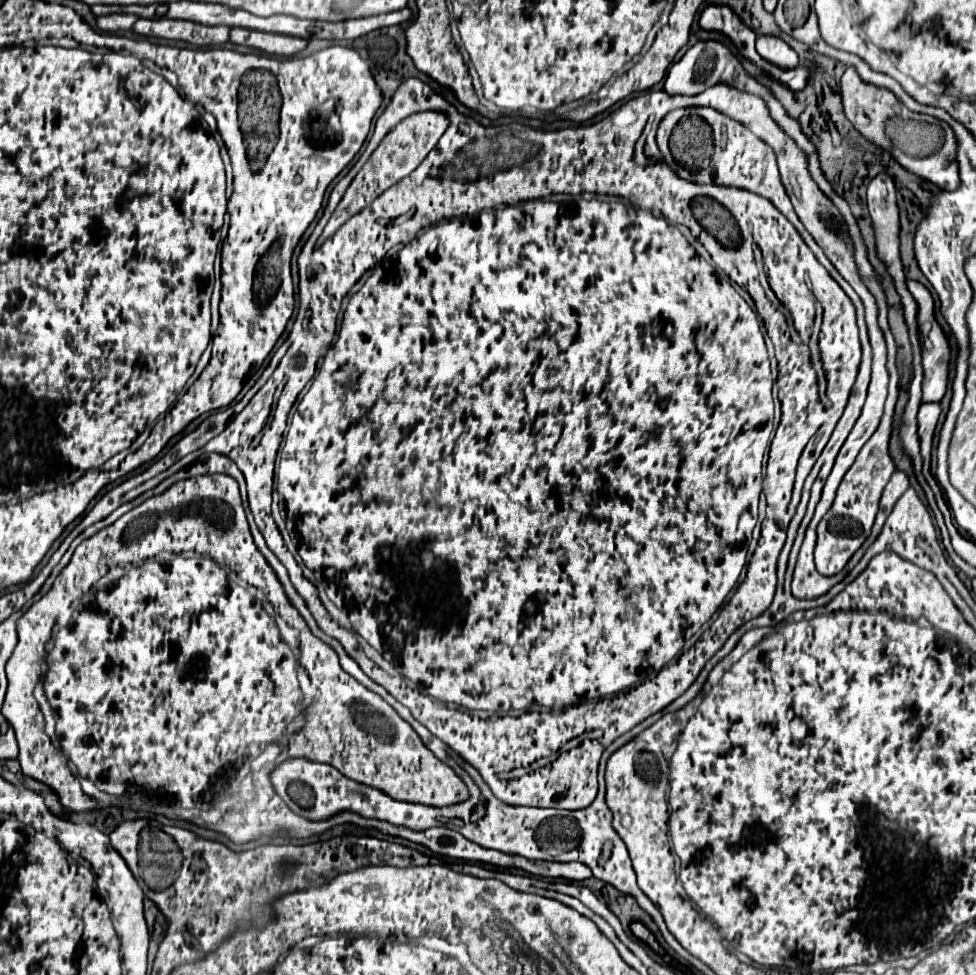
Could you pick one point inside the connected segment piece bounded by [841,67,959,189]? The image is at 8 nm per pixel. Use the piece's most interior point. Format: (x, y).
(924, 145)

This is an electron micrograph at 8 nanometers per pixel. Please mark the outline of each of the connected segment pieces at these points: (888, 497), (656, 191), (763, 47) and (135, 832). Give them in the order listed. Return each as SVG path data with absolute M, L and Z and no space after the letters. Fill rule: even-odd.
M895 471L895 475L891 477L891 481L887 483L885 491L883 491L883 501L879 503L879 513L877 513L877 519L875 519L875 527L877 531L881 531L885 519L889 517L893 505L897 503L897 499L909 489L909 479L903 471Z
M407 79L407 81L403 81L403 83L401 83L401 87L399 87L399 89L397 89L397 93L395 93L395 95L393 95L393 99L391 99L391 103L389 103L389 105L387 105L387 109L385 109L385 111L383 111L383 115L381 115L381 117L379 117L379 119L377 119L377 123L375 123L375 131L379 131L379 129L381 129L381 131L383 131L383 133L381 133L381 137L383 137L383 135L387 135L387 133L389 133L389 131L391 131L391 129L393 129L393 127L395 127L395 125L397 125L397 123L401 123L401 119L405 119L405 117L409 117L409 115L413 115L413 113L421 113L421 111L441 111L441 113L445 113L445 115L447 115L447 119L449 119L449 123L451 123L451 125L449 125L449 129L447 129L447 131L445 131L445 133L443 133L443 137L441 137L441 141L443 141L443 143L445 143L445 145L441 145L441 141L439 141L439 143L437 143L437 147L435 147L435 149L433 149L433 151L431 151L431 153L429 153L429 157L425 157L425 161L423 161L423 163L421 163L421 165L419 165L419 167L417 167L417 169L415 169L415 171L413 171L413 173L411 173L411 175L407 175L407 177L405 177L405 179L403 179L403 181L399 181L399 183L395 183L395 185L393 185L393 187L391 187L391 189L387 189L387 191L385 191L385 193L381 193L381 195L379 195L379 197L377 197L377 199L375 199L375 201L373 201L373 203L371 203L371 205L369 205L369 207L365 207L365 209L363 209L363 211L359 211L359 213L357 213L357 215L353 215L353 217L351 217L351 219L349 219L349 221L345 221L345 223L343 223L343 225L341 225L341 227L339 227L339 229L337 229L337 231L335 231L335 235L333 235L333 237L331 237L331 239L327 239L327 241L325 241L325 245L321 245L321 247L319 247L319 249L321 249L321 251L319 251L319 249L317 249L317 251L315 251L315 253L317 253L317 255L315 255L315 253L313 253L313 259L315 259L315 261L317 261L317 263L323 263L323 267L324 267L324 269L323 269L323 281L318 281L318 282L319 282L319 283L317 283L317 285L310 285L310 291L311 291L311 293L312 293L312 295L313 295L313 296L312 296L312 300L311 300L311 304L310 304L310 310L311 310L311 312L310 312L310 311L308 311L308 312L307 312L307 313L311 313L311 315L310 315L310 318L308 318L308 317L306 317L306 318L304 318L304 320L303 320L303 327L308 327L308 324L309 324L309 329L310 329L310 331L308 331L308 333L307 333L307 334L304 334L304 333L303 333L303 334L302 334L302 337L300 337L300 339L296 339L296 340L294 340L294 341L293 341L293 342L292 342L292 344L291 344L291 345L290 345L290 347L289 347L289 348L288 348L288 350L287 350L287 352L286 352L286 354L285 354L285 355L284 355L284 357L283 357L283 358L282 358L282 359L281 359L281 361L280 361L280 363L279 363L279 365L278 365L278 366L277 366L277 368L276 368L276 369L275 369L275 371L274 371L274 372L273 372L273 374L272 374L272 376L271 376L271 377L270 377L270 378L269 378L269 380L268 380L268 381L267 381L267 382L266 382L266 384L265 384L265 385L264 385L264 386L263 386L263 387L262 387L262 388L261 388L261 389L260 389L260 390L259 390L259 391L258 391L258 392L257 392L257 393L256 393L256 394L255 394L255 396L254 396L254 397L269 397L269 393L273 393L273 392L274 392L274 390L275 390L275 389L276 389L276 391L275 391L275 393L274 393L274 396L273 396L273 404L272 404L272 403L271 403L271 406L272 406L272 407L271 407L271 409L269 409L269 415L270 415L270 416L269 416L269 419L267 419L267 423L266 423L266 424L265 424L265 425L249 425L249 429L239 429L239 431L233 431L233 429L231 429L231 425L227 425L227 427L225 427L225 431L223 431L223 433L221 433L221 435L217 435L217 437L215 437L215 439L213 439L213 441L209 441L209 443L207 443L207 445L205 445L205 446L204 446L204 447L203 447L203 448L201 448L201 449L198 449L198 450L196 450L196 451L194 451L194 452L192 452L192 453L190 453L190 454L188 454L188 455L186 455L186 456L185 456L185 457L183 457L183 458L182 458L182 459L179 459L179 461L177 461L177 459L173 459L173 457L169 457L169 451L168 451L168 453L166 453L166 454L165 454L165 455L164 455L164 456L163 456L163 457L165 457L165 461L173 461L173 463L171 463L171 465L169 465L169 467L167 467L167 470L166 470L166 469L165 469L165 471L159 471L159 469L161 469L161 463L159 463L159 459L158 459L158 460L157 460L157 461L156 461L156 462L154 462L154 463L153 463L153 464L152 464L152 466L150 466L150 467L149 467L149 468L148 468L148 469L147 469L147 470L146 470L146 471L144 471L144 472L142 472L142 473L140 473L140 474L138 474L138 475L136 475L136 476L133 476L133 477L131 477L131 478L129 478L129 479L128 479L128 480L126 480L126 481L124 481L124 482L123 482L123 483L121 483L121 485L119 485L119 486L117 486L117 487L115 487L115 488L113 488L113 489L112 489L112 490L110 490L110 491L109 491L109 492L107 492L107 493L106 493L106 494L105 494L105 495L104 495L104 496L103 496L103 497L102 497L102 498L101 498L101 499L100 499L100 500L99 500L99 501L98 501L98 502L97 502L97 503L96 503L96 504L95 504L95 506L94 506L94 507L93 507L93 508L92 508L92 509L91 509L91 510L90 510L90 511L89 511L89 512L88 512L88 513L87 513L87 514L86 514L86 515L85 515L85 517L84 517L84 518L83 518L83 519L82 519L82 520L81 520L81 521L80 521L80 523L79 523L79 524L78 524L78 525L77 525L77 526L76 526L76 527L75 527L75 528L74 528L74 529L73 529L73 530L72 530L72 531L71 531L71 532L70 532L70 534L69 534L69 535L68 535L68 536L67 536L67 537L66 537L66 538L65 538L65 539L64 539L64 541L63 541L63 542L62 542L62 543L61 543L61 545L60 545L60 547L59 547L59 548L58 548L58 549L57 549L57 551L56 551L56 552L55 552L55 553L54 553L54 554L53 554L53 555L52 555L52 557L51 557L51 558L50 558L50 560L49 560L49 561L48 561L48 563L47 563L47 564L46 564L46 565L45 565L45 566L44 566L44 567L43 567L43 568L42 568L42 570L41 570L41 571L47 571L47 578L48 578L48 577L49 577L49 575L50 575L50 574L51 574L51 572L52 572L52 570L53 570L53 568L54 568L54 567L55 567L55 566L56 566L56 565L57 565L57 564L58 564L58 563L59 563L59 561L60 561L60 560L61 560L61 558L62 558L62 556L63 556L63 555L64 555L64 553L65 553L65 552L66 552L66 551L67 551L67 550L68 550L68 548L69 548L69 546L70 546L70 544L71 544L71 543L72 543L72 541L73 541L73 540L74 540L74 539L75 539L75 538L76 538L76 537L77 537L77 536L78 536L78 535L79 535L79 534L80 534L80 533L82 533L82 532L83 532L83 531L84 531L84 530L85 530L85 529L86 529L86 528L87 528L87 527L89 527L89 526L91 526L91 525L92 525L92 524L94 524L94 523L96 523L96 522L98 522L98 521L100 521L100 520L102 520L102 519L104 519L104 518L105 518L105 517L107 517L107 516L108 516L108 515L110 515L110 514L111 514L111 513L112 513L112 512L113 512L113 511L114 511L114 510L115 510L115 509L117 509L117 508L118 508L118 507L119 507L119 505L120 505L120 506L121 506L121 505L122 505L122 504L124 504L124 503L125 503L125 502L129 502L129 501L132 501L132 500L133 500L133 499L135 499L135 498L136 498L136 497L138 497L138 496L139 496L139 495L141 495L141 494L142 494L142 493L144 493L144 492L146 492L146 491L148 491L148 490L150 490L150 489L152 489L152 488L154 488L154 487L156 487L156 486L157 486L157 485L158 485L158 484L159 484L159 483L161 483L161 482L162 482L162 481L163 481L163 480L165 480L165 479L166 479L166 478L168 478L168 477L169 477L169 476L171 476L171 475L173 475L173 474L174 474L174 473L176 473L176 472L178 472L178 471L180 471L180 470L181 470L181 469L184 469L184 468L187 468L187 467L189 467L189 465L191 465L191 464L192 464L192 463L194 463L194 462L195 462L195 461L196 461L196 460L197 460L197 459L198 459L198 458L199 458L199 456L200 456L200 455L202 455L202 454L203 454L203 453L223 453L223 455L227 455L227 457L231 457L231 459L233 459L233 461L235 461L235 463L237 463L237 467L239 467L239 469L241 469L241 473L243 473L243 475L244 475L244 477L245 477L245 481L246 481L246 487L247 487L247 496L248 496L248 504L249 504L249 509L250 509L250 510L251 510L251 513L253 513L253 517L254 517L254 520L255 520L255 523L256 523L256 525L257 525L257 527L259 527L259 531L261 531L261 533L263 533L263 537L265 537L265 541L267 541L267 545L269 545L269 549L271 549L271 551L273 551L273 553L275 553L275 555L277 555L277 557L279 557L279 561L281 561L281 563L283 563L283 565L285 565L285 567L287 567L287 571L289 571L289 577L291 577L291 581L293 581L293 585L295 585L295 589L297 589L297 591L299 591L299 595L301 595L301 597L303 597L303 599L305 599L305 601L307 601L307 607L309 607L309 609L311 609L311 613L313 613L313 617L315 617L315 621L317 621L317 625L319 625L319 627L321 627L321 629L323 629L323 631L325 631L325 633L327 633L327 635L331 635L331 637L335 637L335 639L337 639L337 641L339 641L339 643L341 643L341 645L343 645L343 649L345 649L345 651L347 651L347 655L349 655L349 657L351 657L351 659L355 659L355 661L357 661L357 663L359 663L359 667L361 667L361 669L363 669L363 673L365 673L365 675L367 675L367 677L371 677L371 679L373 679L373 681L375 681L375 683L379 683L379 685L381 685L381 687L385 687L385 689L387 689L387 691L389 691L389 693L391 693L391 695L393 695L393 697L395 697L395 699L397 699L397 701L399 701L399 703L403 703L403 705L405 705L405 707L409 707L409 709L411 709L411 713L413 713L413 717L415 717L415 719L417 719L417 721L419 721L419 723L421 723L421 725L425 725L425 727L427 727L427 729L429 729L429 731L431 731L431 733L433 733L433 735L435 735L435 737L439 737L439 739L441 739L441 741L443 741L443 743L447 743L447 745L449 745L449 747L451 747L451 749L453 749L453 751L457 751L457 753L459 753L459 755L461 755L461 757L463 757L463 759L465 759L465 761L469 761L469 763L471 763L471 765L473 765L473 767L475 767L475 769L477 769L477 771L479 771L479 773L481 773L481 775L483 775L483 779L485 779L485 781L487 781L487 785L489 785L489 787L491 787L491 791L493 791L493 793L495 793L495 795L497 795L497 797L499 797L499 799L501 799L501 801L505 801L505 803L507 803L507 805L527 805L527 807L553 807L553 809L583 809L583 807L589 807L589 805L591 805L591 803L593 803L593 799L595 799L595 795L597 795L597 765L599 765L599 759L601 759L601 753L603 753L603 751L605 751L605 747L609 747L609 745L611 745L611 743L613 743L613 741L615 741L615 739L617 739L617 737L619 737L619 735L623 735L623 733L625 733L625 731L629 731L629 729L633 729L633 727L635 727L635 725L639 725L639 723L641 723L641 721L643 721L643 719L647 719L647 717L649 717L649 715L653 715L653 713L657 713L657 711L661 711L661 709L663 709L663 707L667 707L667 705L669 705L669 703L671 703L671 701L675 701L675 699L677 699L677 697L679 697L679 695L681 695L681 693L685 693L685 691L687 691L687 687L689 687L689 685L691 685L691 683L693 683L693 681L695 681L695 679L697 679L697 675L699 675L699 673L701 673L701 669L703 669L703 667L705 667L705 663L707 663L707 661L709 661L709 659L711 659L711 657L713 657L713 655L715 655L715 653L717 653L717 651L719 651L719 649L721 649L721 647L723 647L723 643L725 643L725 641L727 641L727 637L729 637L729 635L731 635L731 633L733 633L733 632L734 632L734 631L735 631L735 630L736 630L736 629L737 629L737 628L739 628L739 627L741 627L741 625L743 625L743 623L745 623L745 621L749 621L749 619L753 619L753 617L757 617L757 615L761 615L761 613L763 613L763 611L765 611L765 609L767 609L767 607L769 607L769 605L771 605L771 601L773 601L773 597L774 597L774 595L775 595L775 585L777 585L777 573L775 573L775 571L777 571L777 557L779 557L779 553L781 553L781 549L783 549L783 543L785 543L785 531L787 531L787 521L769 521L769 517L765 517L765 515L766 515L766 513L765 513L765 511L766 511L766 497L765 497L765 495L764 495L764 494L761 494L761 492L763 492L763 484L762 484L762 482L763 482L763 475L765 475L765 477L769 477L769 493L773 493L773 489L777 489L777 485L773 485L773 473L769 473L769 469L767 469L767 473L766 473L766 466L767 466L767 461L768 461L768 458L769 458L769 457L777 457L777 461L781 461L781 465L777 465L777 469L781 469L781 481L793 481L793 479L795 479L795 469L789 469L789 461L799 461L799 457L801 457L801 451L803 451L803 449L805 449L805 445L807 445L807 441L809 441L809 439L811 439L811 437L813 437L813 435L815 435L815 433L817 433L817 430L818 430L818 429L819 429L819 428L820 428L820 426L821 426L821 425L822 425L822 424L823 424L823 423L824 423L824 419L825 419L825 414L826 414L826 412L825 412L825 410L826 410L826 409L828 409L828 408L829 408L829 407L830 407L830 406L831 406L831 415L839 415L839 417L841 417L841 413L843 413L843 407L845 407L845 405L847 405L847 399L849 399L849 393L851 393L851 387L853 387L853 383L855 383L855 377L857 377L857 369L859 369L859 361L861 361L861 345L859 345L859 331L857 331L857 323L855 323L855 307L853 307L853 303L851 303L851 301L849 301L849 297L847 297L847 295L845 295L845 293L843 293L843 289L841 289L841 287L839 287L839 285L837 285L837 283L835 283L835 281L833 281L833 279L831 279L831 275L829 275L829 273L827 273L827 271L825 271L825 269L823 269L823 267L821 267L821 265L819 265L819 261L817 261L817 259L815 259L815 257L813 257L813 253L809 253L809 249L807 249L807 245L805 245L805 241L803 241L803 239L801 239L801 235L799 235L799 233L797 233L797 229L795 229L795 227L793 227L793 225L791 225L791 223L789 223L789 221L787 221L787 217L785 217L785 215L781 215L781 213L779 213L779 211L777 211L777 209L773 209L773 205L769 205L769 201L765 201L765 199L763 199L763 197L757 197L757 195L755 195L755 193L743 193L743 191L741 191L741 189L727 189L727 187L719 187L719 185L689 185L689 181L681 181L681 179L679 179L679 177L677 177L677 175L675 175L675 173L673 173L673 171L671 171L671 169L669 169L669 167L667 167L667 165L665 165L665 161L661 161L661 153L659 153L659 147L657 147L657 143L655 143L655 139L653 139L653 137L649 137L649 141L647 141L647 145L645 145L645 157L647 157L647 159L645 159L645 161L647 161L647 163L645 163L645 165L637 165L637 163L635 163L635 149L633 149L633 155L627 155L627 153L625 153L625 151L623 151L623 149L619 149L619 145L617 145L617 143L615 143L615 135L613 135L613 133L611 133L611 117L607 117L607 119L603 119L603 121L599 121L599 123L595 123L595 125L591 125L591 127L569 127L569 128L565 128L565 129L561 129L561 130L556 130L556 131L542 131L542 130L535 130L535 129L534 129L534 128L531 128L531 127L528 127L528 126L524 126L524 125L521 125L521 124L518 124L518 123L512 123L512 124L510 124L510 125L501 125L501 126L494 126L494 127L484 127L484 128L486 128L486 136L485 136L485 137L495 137L495 135L499 135L499 133L513 133L513 135L515 135L515 137L519 137L519 138L520 138L520 139L525 139L525 141L529 141L529 143L535 143L535 145L533 145L533 151L531 151L531 153L529 153L529 157L527 157L527 155L521 155L521 161L517 161L517 165L515 165L515 167L511 167L511 169L509 169L509 171L499 171L499 173L495 173L495 175L485 175L485 177L479 177L479 179L463 179L463 177L461 177L461 175L459 175L459 173L461 173L461 165L463 165L463 163L461 163L461 161L465 161L465 159L459 159L459 153L461 153L461 151L463 151L463 149L465 149L465 145L471 145L471 143L473 143L473 145L475 145L475 143L477 143L477 141L479 141L479 145L481 145L481 139L485 139L485 137L481 137L481 138L478 138L478 139L475 139L475 140L472 140L472 138L471 138L471 136L470 136L470 135L469 135L469 132L468 132L468 133L467 133L467 134L463 134L463 133L461 133L461 129L459 129L459 125L461 125L461 123L463 123L463 121L465 121L465 119L467 119L467 117L465 117L465 115L459 115L459 113L457 113L457 111L455 111L455 107L453 107L453 105L449 105L449 103L447 103L447 101L445 101L445 99L443 99L443 97L441 97L441 95L437 95L437 93L435 93L435 91L433 91L433 89L431 89L431 87L429 87L429 85L427 85L427 83L423 83L423 81L419 81L419 79ZM555 195L561 195L561 201L555 201ZM701 195L703 195L703 197L711 197L711 199L715 199L715 201L719 201L719 203L721 203L721 205L725 205L725 207L727 207L727 209L733 209L733 213L731 213L731 215L733 215L733 217L735 217L735 219L737 219L737 213L741 213L741 221L739 221L739 225L741 225L741 233L743 233L743 239L745 239L745 241L743 241L743 245L741 245L741 247L739 247L739 249L735 249L735 251L731 251L731 249L723 249L723 247L721 247L721 245L719 245L719 243L717 243L717 241L715 241L715 237L711 237L711 235L709 235L709 233L707 233L707 231L705 231L705 229L703 229L703 227L701 227L701 225L699 225L699 223L697 223L697 219L695 219L695 217L693 217L693 213L691 213L691 201L693 201L693 197L701 197ZM653 209L659 209L659 211L661 211L661 213L663 213L663 215L665 215L665 219L669 219L669 221L673 221L673 223L683 223L683 225L682 225L682 226L680 226L680 225L679 225L679 227L678 227L678 226L677 226L677 227L676 227L676 226L675 226L675 227L673 227L673 225L669 225L669 223L667 223L667 221L663 221L663 219L657 219L657 217L653 217L653 215L651 215L651 211L653 211ZM700 243L701 243L701 245L703 245L703 247L705 247L705 249L707 249L707 251L709 251L709 253L711 253L711 259L713 259L713 265L715 265L715 267L719 267L719 269L723 269L723 271L725 271L725 273L727 273L727 275L729 275L729 277L731 277L731 279L733 279L733 281L735 281L735 283L737 283L737 285L739 285L739 287L743 287L743 289L745 289L745 291L747 291L747 293L749 293L749 295L751 295L751 299L753 299L753 301L755 301L755 309L757 309L757 313L759 313L759 317L761 317L761 319L763 319L763 325L765 325L765 331L767 331L767 334L768 334L768 335L769 335L769 337L770 337L770 338L771 338L771 341L772 341L772 343L773 343L773 347L775 347L775 357L776 357L776 359L777 359L777 369L779 369L779 377L777 377L777 387L779 387L779 399L778 399L778 388L776 388L776 386L775 386L775 385L774 385L774 396L775 396L775 397L774 397L774 398L775 398L775 401L776 401L776 404L777 404L777 405L778 405L778 407L777 407L777 408L779 408L779 410L775 410L775 412L774 412L774 400L773 400L773 397L771 397L771 387L773 387L773 381L771 381L771 369L769 369L769 357L768 357L768 352L767 352L767 347L765 347L765 341L763 341L763 333L761 333L761 327L759 327L759 321L757 321L757 315L755 315L755 313L753 313L753 309L751 309L751 307L749 307L749 305L747 305L747 303L745 303L745 301L743 301L743 297L741 297L741 295L739 295L739 293L737 293L737 291L735 291L735 289L733 289L733 287L731 287L731 283L729 283L729 281L725 281L725 277L719 277L719 273L717 273L717 269L715 269L715 267L713 267L713 265L711 265L711 263L707 263L707 260L704 260L704 259L705 259L705 258L704 258L704 257L702 257L702 256L701 256L701 255L700 255L700 254L698 254L698 253L697 253L697 252L696 252L696 250L695 250L695 249L693 249L693 246L692 246L692 244L700 244ZM751 243L755 243L755 245L757 245L757 247L759 247L759 249L761 249L761 251L763 251L763 263L765 263L765 269L767 269L767 277L769 277L769 285L771 285L771 289L773 289L773 291L775 291L775 295L777 295L777 299L779 299L779 301L782 301L782 303L783 303L783 304L784 304L784 305L785 305L785 307L786 307L786 308L787 308L787 310L788 310L788 311L789 311L789 312L790 312L790 314L791 314L791 316L793 316L793 322L794 322L794 324L796 324L796 325L795 325L795 329L796 329L796 331L797 331L797 332L798 332L798 333L799 333L799 335L800 335L800 336L801 336L801 339L802 339L802 343L801 343L801 345L798 345L798 344L797 344L797 343L793 343L793 341L791 341L791 335L789 335L789 333L788 333L788 325L787 325L787 323L786 323L786 319L785 319L785 315L783 315L783 313L781 313L781 311L779 311L779 309L777 309L777 307L775 307L775 305L773 305L773 303L771 303L771 301L769 301L769 297L767 297L767 293L765 293L765 289L763 289L763 287L761 287L761 283L759 283L759 273L757 273L757 265L755 265L755 259L753 259L753 247L751 247ZM372 269L373 269L373 273L371 273L371 277L369 277L369 279L367 279L367 281L365 281L365 285L363 285L363 287L361 287L361 291L357 291L357 293L355 293L355 295L353 295L353 297L351 297L351 299L349 299L349 305L347 305L347 309L345 309L345 317L343 317L343 333L339 333L339 337L337 337L337 341L335 341L335 343L333 343L333 345L331 345L331 344L332 344L332 342L333 342L333 340L334 340L334 338L335 338L335 335L336 335L336 324L337 324L337 318L338 318L338 314L339 314L339 312L340 312L340 307L341 307L341 303L342 303L342 300L343 300L343 298L344 298L344 297L345 297L345 293L347 293L347 291L349 291L349 289L351 289L351 287L353 287L353 285L355 285L355 283L357 283L357 281L359 281L359 279L361 279L361 275L363 275L363 273L365 273L365 271L369 271L369 270L372 270ZM805 269L807 269L807 273L808 273L808 276L809 276L809 279L811 279L811 283L815 283L815 297L817 297L817 301L819 301L819 302L820 302L820 304L821 304L821 306L822 306L822 308L823 308L823 319L822 319L822 325L821 325L821 331L820 331L820 334L819 334L819 347L820 347L820 352L821 352L821 360L822 360L822 363L823 363L823 369L824 369L824 371L825 371L825 375L827 375L827 396L826 396L826 393L825 393L825 392L826 392L826 379L825 379L825 375L824 375L824 376L819 376L819 375L818 375L818 374L817 374L817 372L816 372L816 371L813 371L813 365L812 365L812 363L811 363L811 361L810 361L810 358L809 358L809 356L810 356L810 352L809 352L809 349L808 349L808 342L809 342L809 339L810 339L810 337L811 337L811 334L812 334L812 327L813 327L813 323L814 323L814 318L815 318L815 311L816 311L816 310L815 310L815 303L814 303L814 302L815 302L815 297L813 297L813 293L811 293L811 291L809 291L809 289L807 289L807 285L805 285ZM324 355L325 355L325 359L323 359L323 365L321 365L321 369L319 369L319 373L317 373L317 377L315 377L315 379L313 379L313 376L314 376L314 374L315 374L315 372L316 372L316 370L317 370L317 369L316 369L316 368L317 368L317 362L318 362L318 360L319 360L319 359L320 359L320 358L321 358L321 357L323 357L323 356L324 356ZM709 401L715 401L715 407L707 407L707 403L709 403ZM774 424L775 424L775 426L777 426L777 425L778 425L778 424L779 424L779 426L778 426L778 427L777 427L777 430L776 430L776 433L775 433L775 436L774 436L774 438L773 438L773 443L771 443L771 451L769 451L769 449L767 449L767 447L768 447L768 446L769 446L769 443L770 443L770 439L771 439L771 435L772 435L772 432L773 432L773 430L774 430ZM282 449L283 449L283 453L281 453L281 461L279 461L279 471L277 471L277 491L276 491L276 483L275 483L275 482L274 482L274 477L275 477L275 473L274 473L274 470L275 470L275 460L276 460L276 455L277 455L277 453L278 453L278 451L279 451L279 450L282 450ZM279 497L281 497L281 499L283 499L283 501L281 501L281 502L282 502L282 503L281 503L281 507L282 507L282 511L283 511L283 514L284 514L284 517L286 517L286 518L287 518L287 519L289 519L289 521L291 521L291 523L293 523L293 529L291 529L291 537L290 537L290 535L289 535L289 534L288 534L288 530L287 530L287 528L286 528L286 524L285 524L285 520L284 520L284 519L283 519L283 517L282 517L282 516L281 516L281 513L280 513L280 507L279 507L279 502L280 502L280 501L279 501ZM296 545L297 545L297 553L299 553L299 557L303 557L303 562L302 562L302 560L301 560L301 558L299 558L299 557L297 557L297 556L296 556L296 558L297 558L297 561L298 561L298 563L300 563L300 564L302 564L302 565L300 565L300 566L301 566L301 567L303 567L303 566L304 566L304 565L307 565L307 563L305 563L305 561L309 561L309 565L307 565L307 567L309 567L309 569L311 569L311 571L313 571L313 575L315 575L315 577L319 577L319 581L321 581L321 583L325 583L325 593L327 593L327 595L325 595L325 594L324 594L324 593L322 593L322 594L320 594L320 599L319 599L319 593L317 593L317 587L315 587L315 585L313 585L313 583L311 583L311 581L307 581L307 577L305 577L305 575L303 575L303 569L301 569L301 567L299 567L299 565L297 565L297 561L295 561L295 557L293 557L293 555L291 555L291 553L289 553L289 550L290 550L290 551L291 551L291 552L292 552L292 553L293 553L293 554L295 554L295 553L296 553ZM735 579L738 579L738 584L740 584L740 583L741 583L741 582L743 582L743 583L741 583L741 585L739 585L739 587L737 587L737 591L735 591L735 593L733 593L733 597L731 597L731 599L729 599L729 601L727 601L727 603L725 603L725 605L723 605L723 607L721 607L721 603L723 603L723 601L725 601L725 597L727 597L727 593L729 593L729 591L731 591L731 589L733 589L733 585L735 585L735 583L737 583L737 581L735 581ZM389 589L393 589L393 609L391 609L391 621L393 621L393 625L392 625L392 624L391 624L391 623L390 623L390 621L388 621L388 623L386 623L386 625L385 625L385 593L389 593ZM719 607L721 607L721 611L719 611L719 615L717 615L717 619L715 619L715 621L714 621L714 622L713 622L713 623L712 623L712 624L711 624L711 626L710 626L710 628L709 628L709 629L707 629L707 631L703 631L703 635L701 635L701 637L699 637L699 639L697 639L697 643L695 643L695 645L691 645L691 647L689 647L689 649L687 649L687 651L683 651L683 653L681 653L681 649L683 649L683 645L685 645L685 641L687 641L687 639L691 639L691 637L693 637L693 635L695 635L695 633L697 633L697 631L699 631L699 629L701 629L701 627L703 627L703 623L707 623L707 621L709 621L709 619L711 619L711 617L713 617L713 613L715 613L715 611L717 611L717 609L719 609ZM392 628L393 628L393 631L397 631L397 641L401 641L401 653L399 653L399 655L397 655L397 665L398 665L398 667L396 667L396 666L387 666L387 655L386 655L386 654L384 654L384 653L385 653L385 630L392 630ZM477 709L481 709L481 711L493 711L493 715L491 715L491 717L487 717L487 719L481 719L481 717L477 717L477 715L475 715L475 713L471 713L471 711L477 711ZM595 729L601 729L601 731L603 731L603 735L601 735L601 739L597 739L597 741L583 741L583 743L581 743L581 745L579 745L579 747L573 747L573 749L569 749L569 751L563 751L563 753L559 753L559 757L557 757L557 759L555 759L555 761L553 761L553 763L551 763L551 765L547 765L547 767L543 767L543 769L537 769L537 771L533 771L533 773L531 773L531 775L525 775L525 777L521 777L521 779L515 779L515 781L503 781L503 779L499 779L499 777L497 777L497 773L503 773L503 771L511 771L511 769L517 769L517 767L529 767L529 765L531 765L531 763L535 763L535 761L537 761L537 759L541 759L541 757L549 757L549 755L553 755L553 753L557 753L557 751L559 751L559 749L561 749L561 747L563 747L563 745L565 745L565 743L567 743L567 741L571 741L571 739L575 739L575 737L581 737L581 735L583 735L583 733L587 733L587 731L595 731Z
M757 37L757 53L781 69L795 69L799 63L797 53L779 37Z
M146 818L131 821L131 823L121 823L109 837L113 849L125 859L133 875L141 881L139 869L137 869L137 843L139 843L139 834L145 827L149 826L149 820Z

